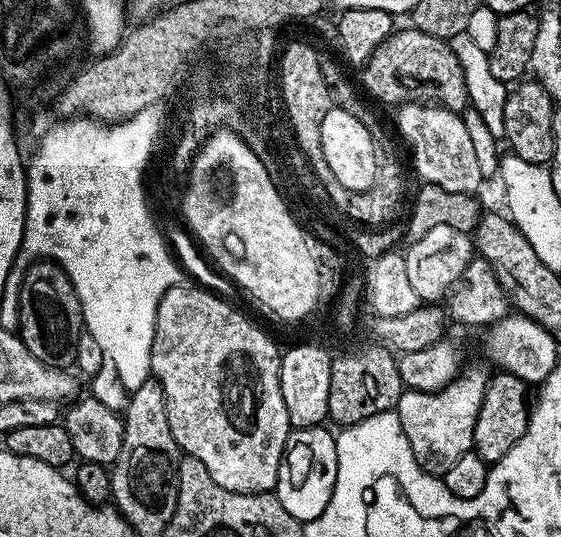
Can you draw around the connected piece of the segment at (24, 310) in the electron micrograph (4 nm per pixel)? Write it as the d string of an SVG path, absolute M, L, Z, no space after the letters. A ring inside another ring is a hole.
M39 259L27 266L22 272L22 284L18 290L18 329L22 344L36 357L36 361L44 361L49 367L70 369L74 367L76 345L80 345L80 337L84 333L82 322L82 306L78 300L76 289L68 277L68 273L53 259Z

